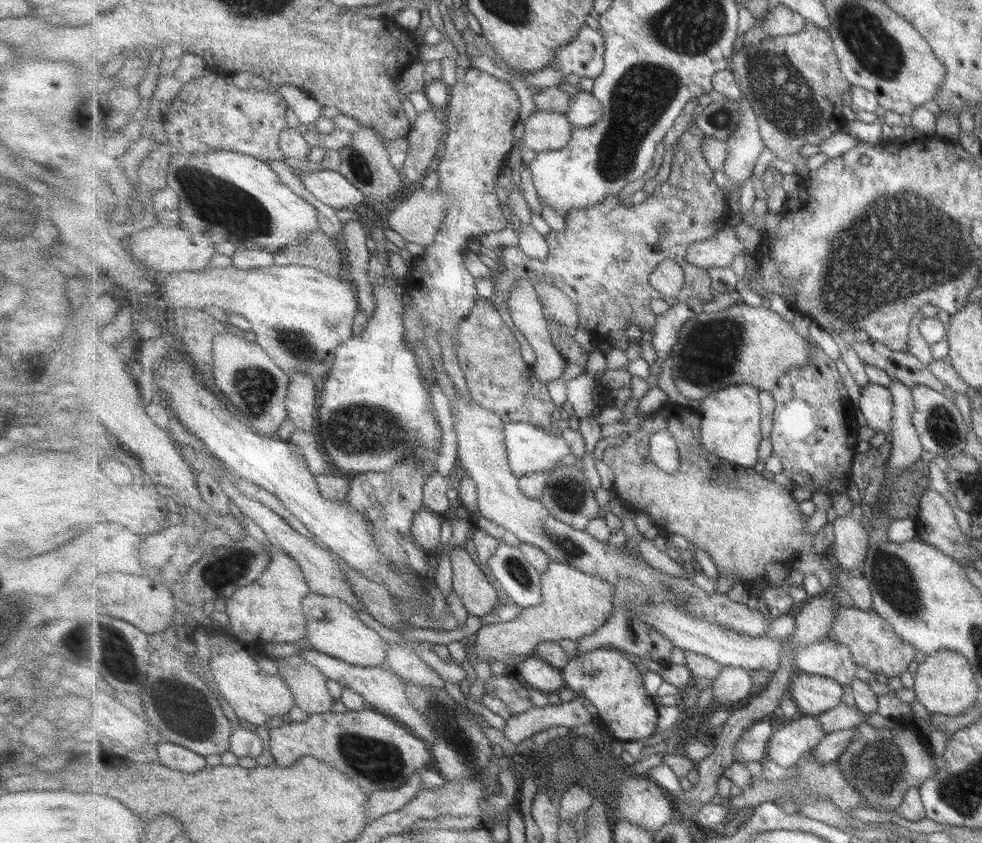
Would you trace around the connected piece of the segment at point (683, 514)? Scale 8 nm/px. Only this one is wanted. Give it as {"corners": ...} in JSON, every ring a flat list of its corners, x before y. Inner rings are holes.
{"corners":[[665,402,657,412,646,415,641,429,627,435,618,445,611,445,603,452,603,461,612,469,614,482,612,490,634,511,646,512,661,529,683,536,693,546,706,550,716,562,721,575,740,576,739,581,747,584,751,580,762,579,763,572,771,562,795,560,797,552,828,553,834,541,834,523,829,521,820,532,808,532,808,516,799,510,799,502,793,498,791,488,767,479,753,468,739,466,723,460,702,447,699,436,702,430,702,415,696,406,683,406,675,402],[667,428,678,442,681,462,675,472,661,470,651,458,650,438,659,430]]}

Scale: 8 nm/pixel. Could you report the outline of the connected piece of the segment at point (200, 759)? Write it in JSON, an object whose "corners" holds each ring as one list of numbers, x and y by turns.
{"corners":[[162,741,155,746,160,764,172,770,181,771,187,774,201,773,207,768,207,760,201,754,187,747]]}

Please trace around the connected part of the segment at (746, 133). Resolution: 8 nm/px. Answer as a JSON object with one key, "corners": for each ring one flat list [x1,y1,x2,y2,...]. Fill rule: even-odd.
{"corners":[[742,96,739,101,740,119,726,142,729,156,722,168,725,176,737,186,737,190,741,190,743,184,753,176,757,160,766,148,754,106,747,97]]}

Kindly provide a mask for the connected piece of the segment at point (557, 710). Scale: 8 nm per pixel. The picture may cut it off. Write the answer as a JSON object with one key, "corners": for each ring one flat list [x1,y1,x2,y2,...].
{"corners":[[580,696,558,706,547,705,544,708,534,707,523,714,512,714,506,720,504,735,515,745,521,746,523,741,534,734,545,731,551,727,564,726,572,731,576,726,589,724,593,716,579,700]]}

